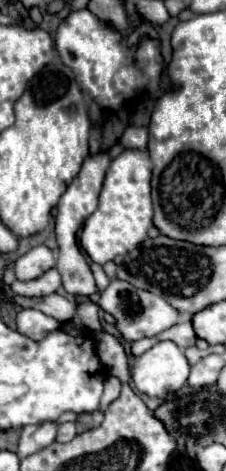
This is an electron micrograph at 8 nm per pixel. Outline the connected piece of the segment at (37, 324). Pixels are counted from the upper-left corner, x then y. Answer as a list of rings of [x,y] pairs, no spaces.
[[[24,308],[16,316],[16,330],[32,340],[42,340],[48,332],[56,330],[58,326],[60,324],[54,318],[46,316],[40,310],[32,310],[32,308]]]

